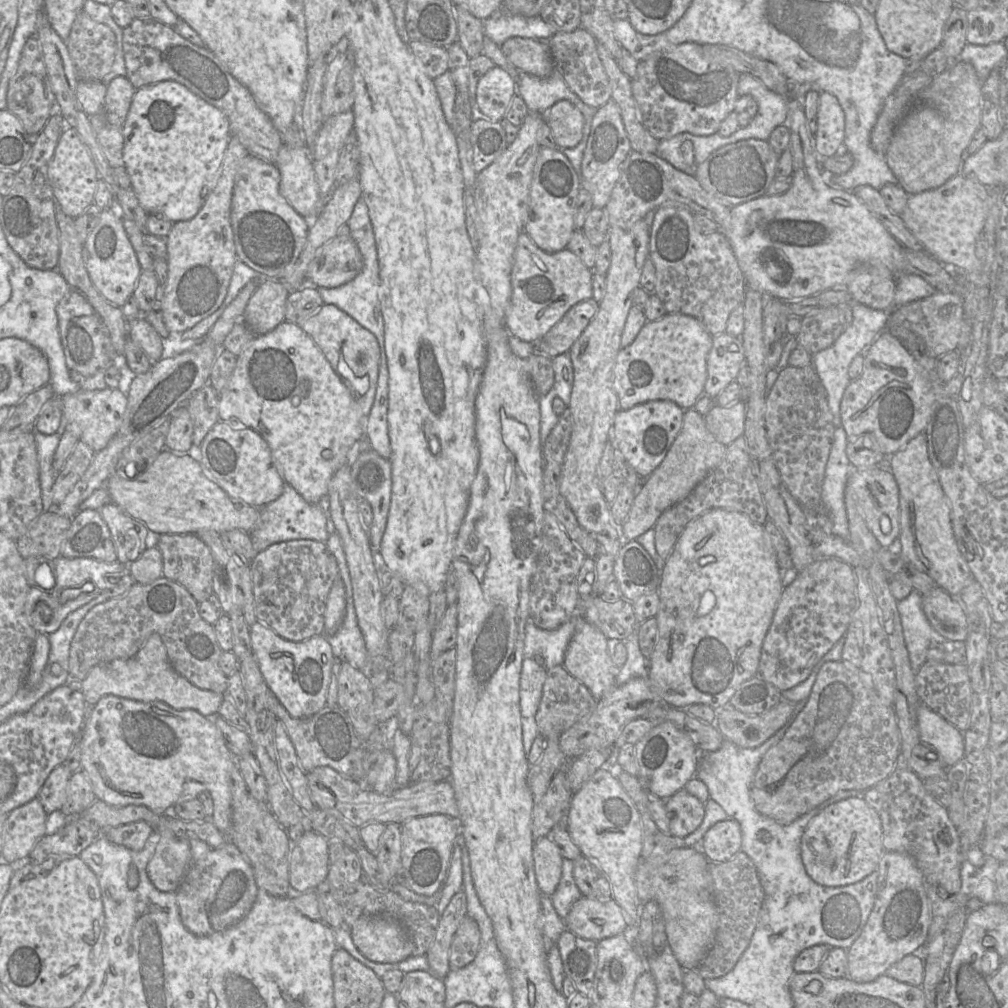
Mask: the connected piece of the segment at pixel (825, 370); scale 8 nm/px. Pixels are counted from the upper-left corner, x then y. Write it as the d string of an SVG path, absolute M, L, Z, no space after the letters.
M852 303L853 320L838 339L828 348L819 351L812 357L812 366L815 369L826 393L828 406L833 416L835 428L842 427L840 404L845 389L851 382L848 369L852 360L870 346L876 337L886 330L889 315L892 310L877 310L861 303Z

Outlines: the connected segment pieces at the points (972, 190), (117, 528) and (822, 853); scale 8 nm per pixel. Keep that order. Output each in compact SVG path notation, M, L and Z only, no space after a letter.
M958 173L938 188L910 195L904 210L899 216L913 236L923 245L924 251L941 265L954 264L970 274L981 274L984 269L984 261L976 257L975 245L978 237L983 233L988 210L988 187L974 178Z
M110 502L98 510L107 524L115 546L117 561L128 565L151 545L153 532L125 510Z
M863 795L850 797L826 807L810 820L801 840L801 857L808 875L816 883L829 887L854 884L878 871L880 859L885 852L880 816L867 804Z

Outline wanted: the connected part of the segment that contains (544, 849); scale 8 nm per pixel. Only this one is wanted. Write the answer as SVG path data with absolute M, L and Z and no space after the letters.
M540 837L533 845L534 870L541 893L551 896L562 873L562 860L557 846L547 837Z

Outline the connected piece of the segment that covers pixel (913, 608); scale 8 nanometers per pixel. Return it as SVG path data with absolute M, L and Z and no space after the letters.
M914 589L897 603L904 641L915 672L926 661L926 653L931 643L938 638L922 609L922 597L923 595Z

